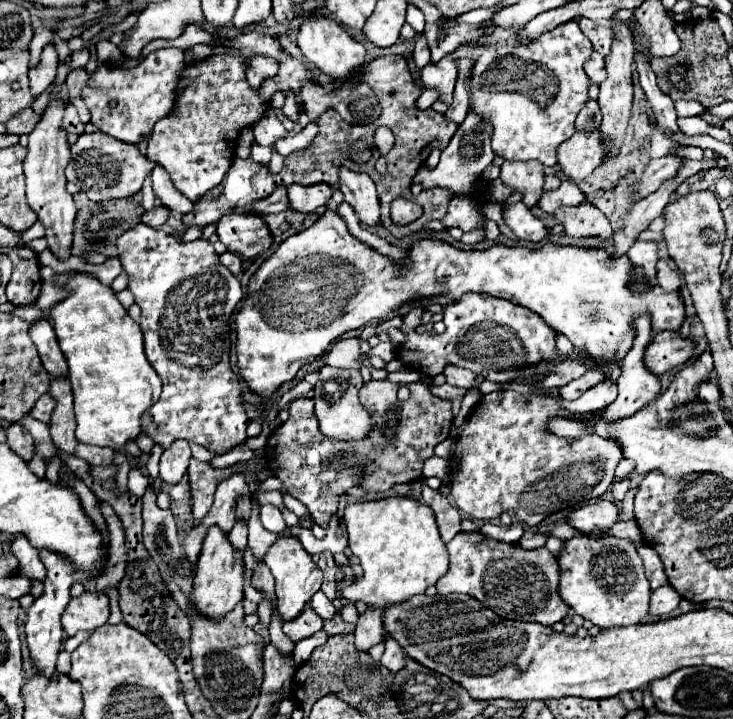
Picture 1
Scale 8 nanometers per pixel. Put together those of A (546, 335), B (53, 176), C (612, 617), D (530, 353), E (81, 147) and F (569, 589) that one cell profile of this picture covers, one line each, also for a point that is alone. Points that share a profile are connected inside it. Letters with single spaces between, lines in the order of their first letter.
A D
B
C F
E

